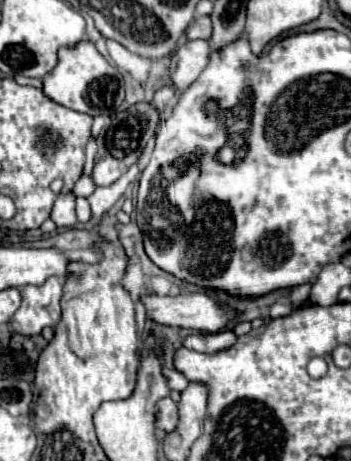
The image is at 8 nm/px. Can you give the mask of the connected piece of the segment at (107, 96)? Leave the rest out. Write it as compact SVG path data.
M78 42L76 46L58 50L58 64L42 78L42 92L56 104L70 110L88 116L112 116L124 102L124 80L122 74L104 60L92 42Z

